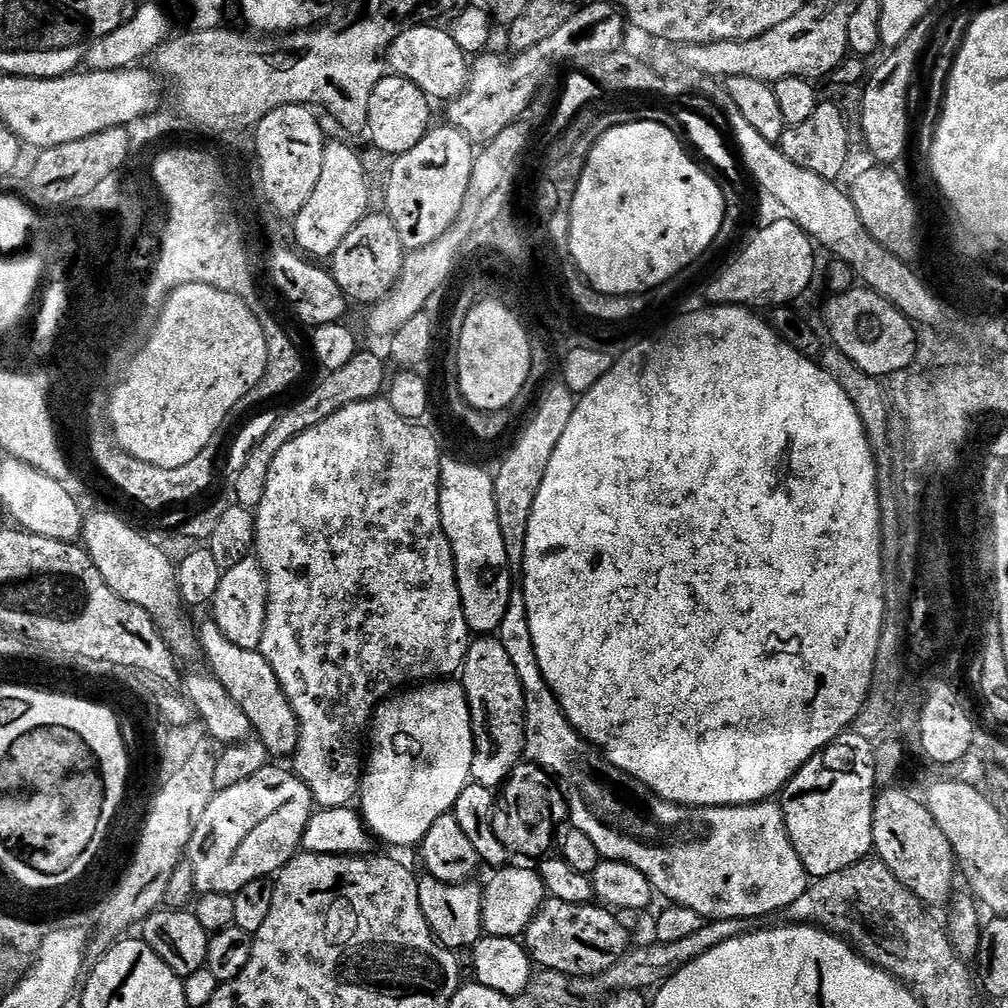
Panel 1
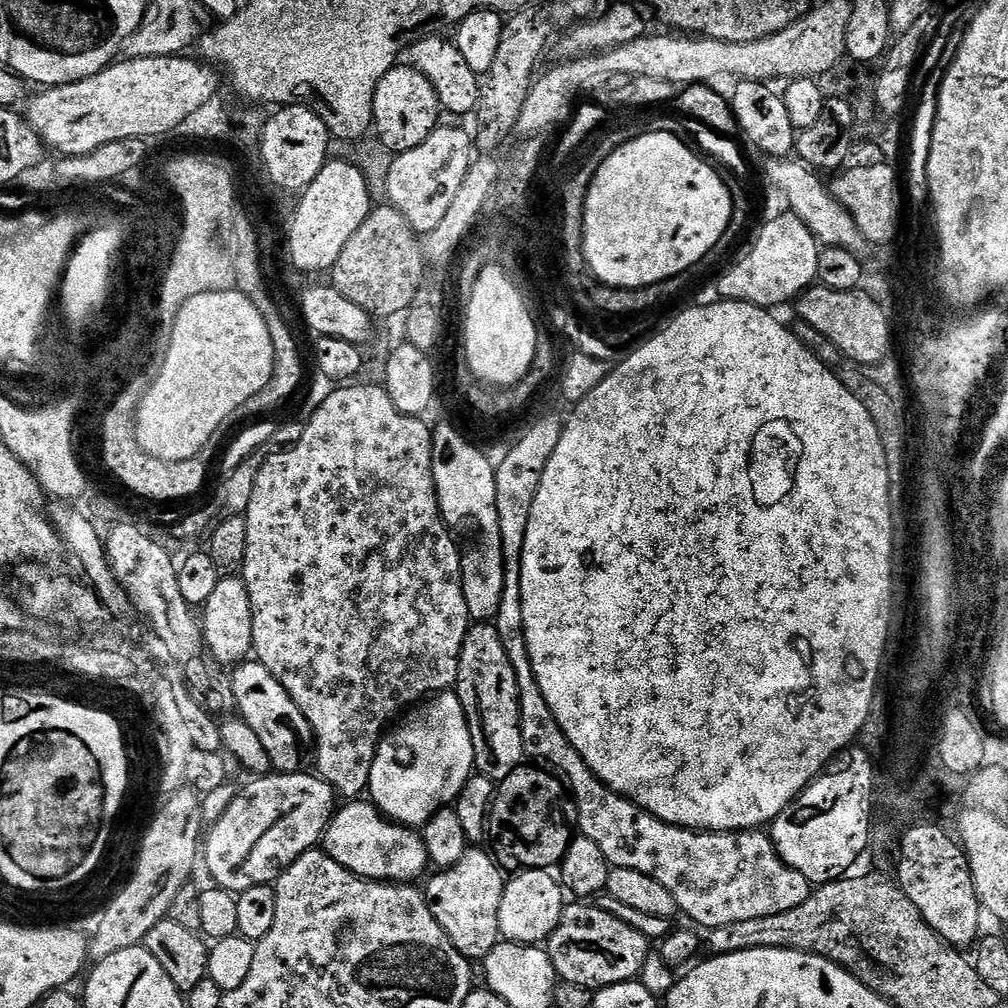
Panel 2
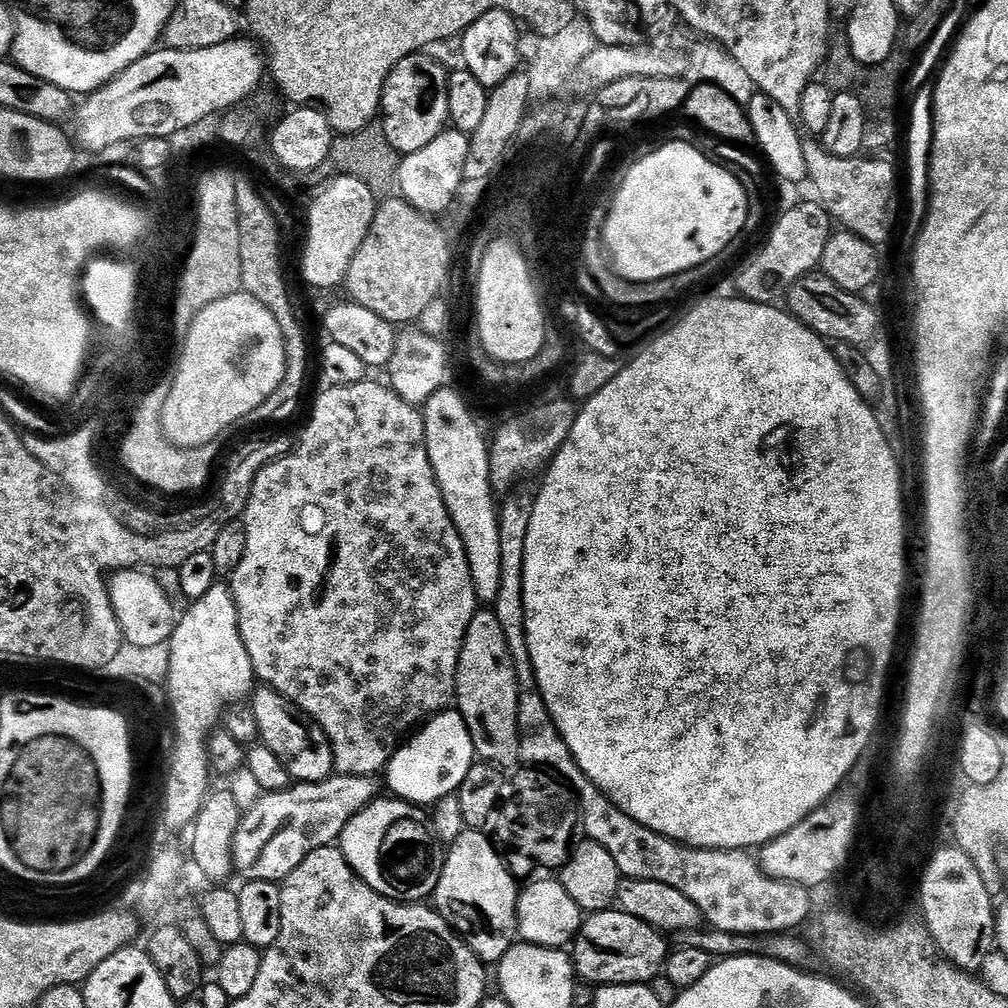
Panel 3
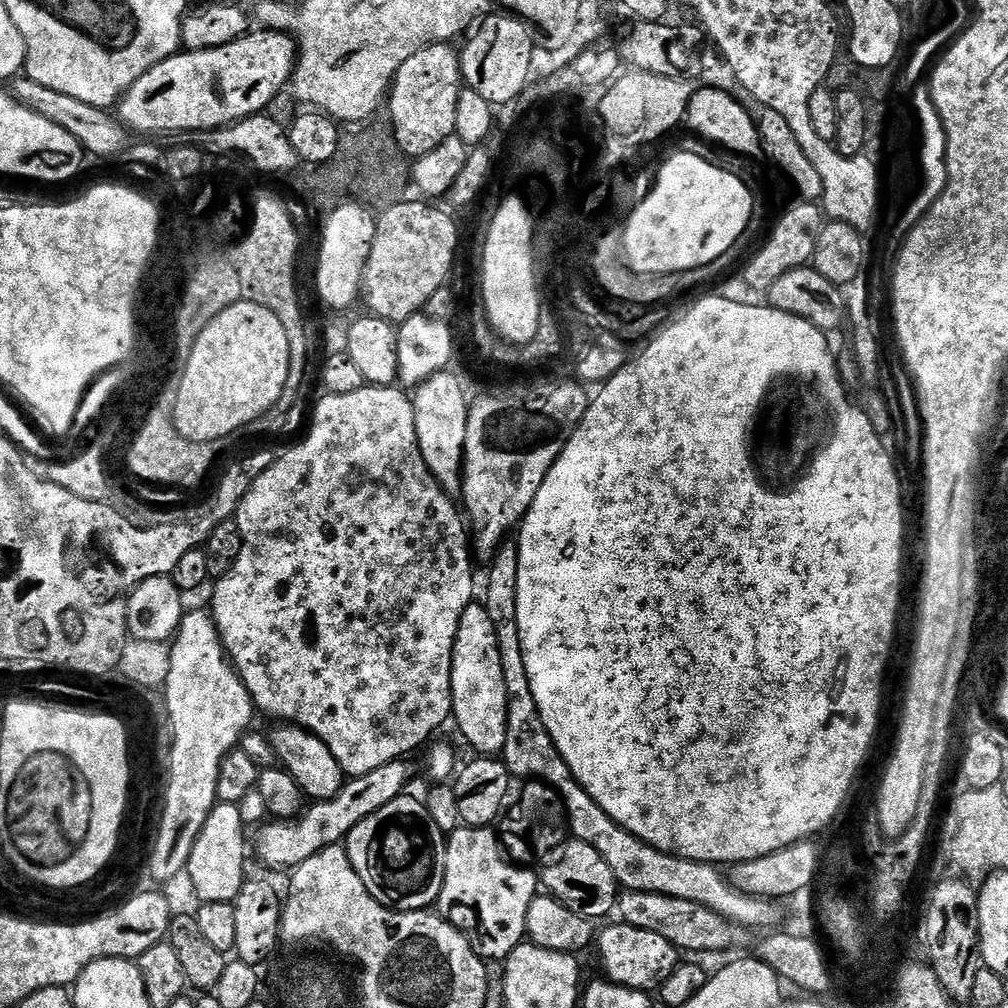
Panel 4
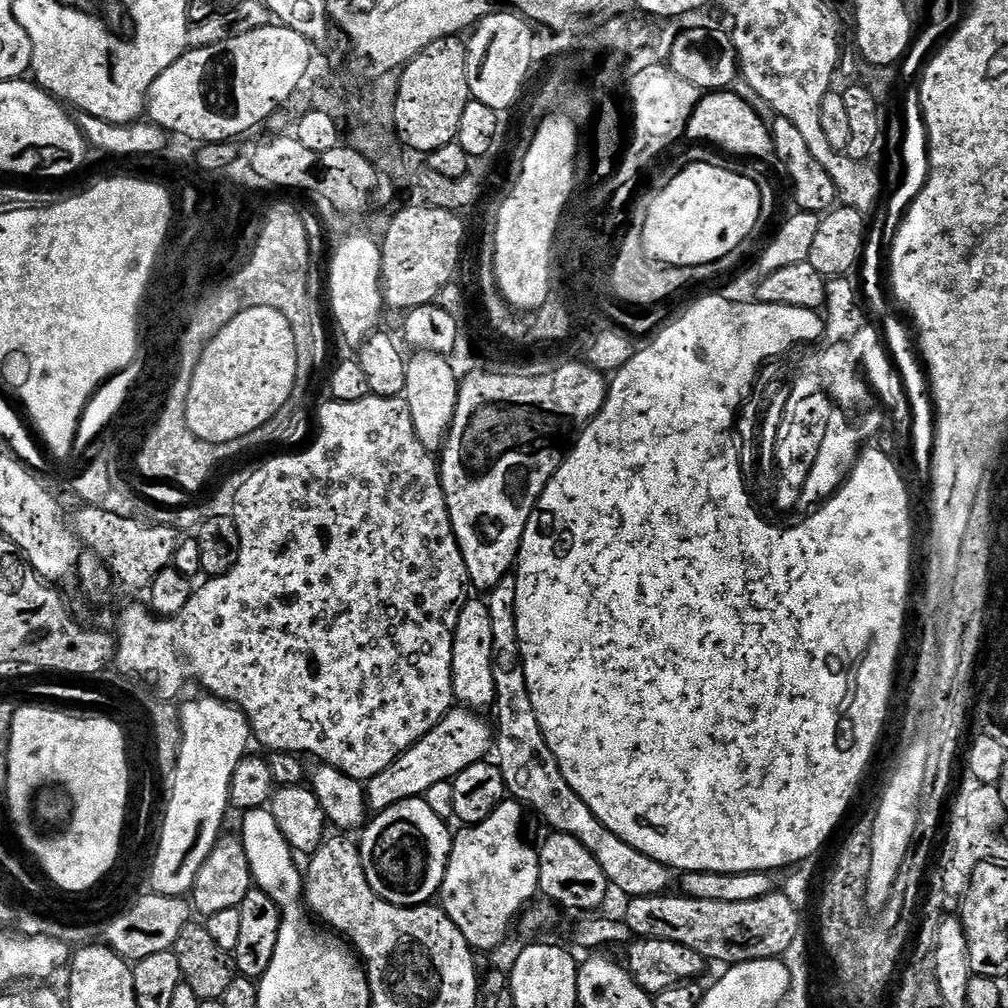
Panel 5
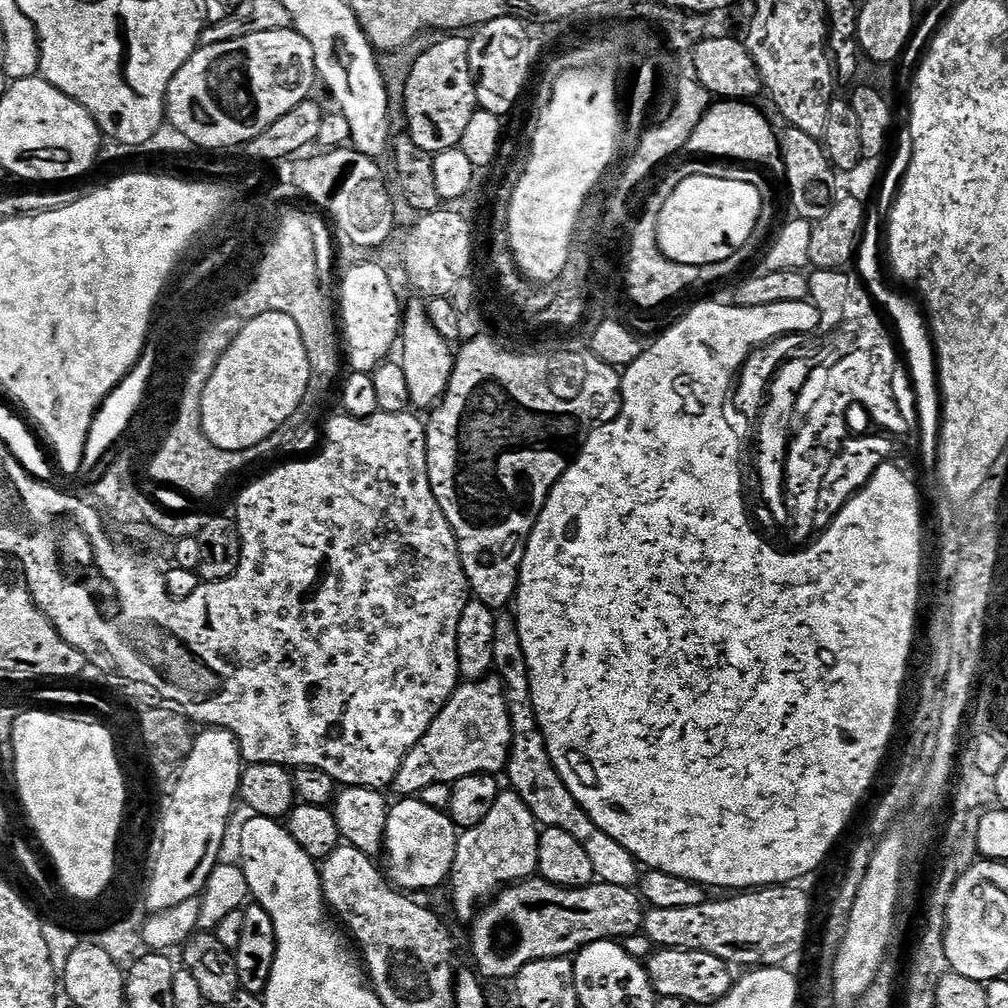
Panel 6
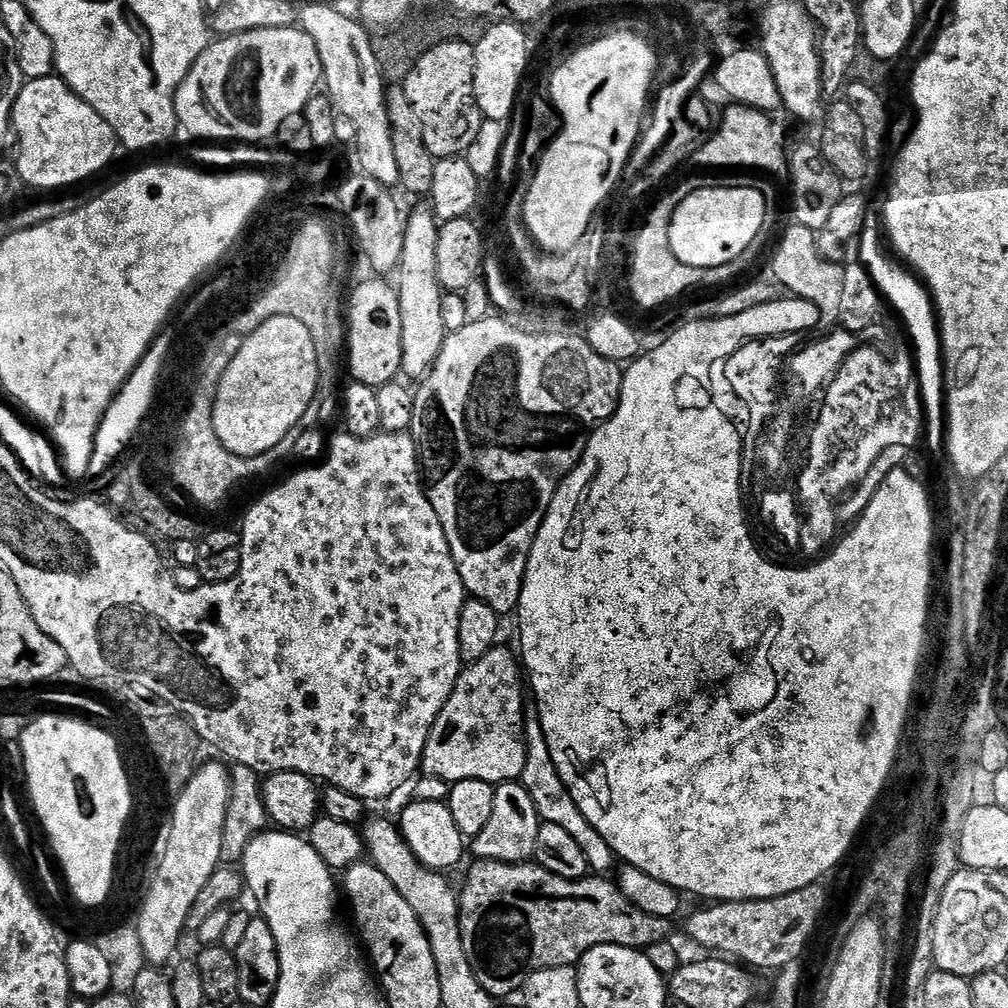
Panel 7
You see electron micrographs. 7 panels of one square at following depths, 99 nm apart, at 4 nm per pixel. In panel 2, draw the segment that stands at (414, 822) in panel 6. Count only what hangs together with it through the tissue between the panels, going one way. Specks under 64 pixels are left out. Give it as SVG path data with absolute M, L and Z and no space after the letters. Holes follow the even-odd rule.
M356 798L337 807L330 826L324 832L323 851L334 862L346 866L355 876L381 882L416 882L430 868L423 835L415 827L388 819L375 804Z

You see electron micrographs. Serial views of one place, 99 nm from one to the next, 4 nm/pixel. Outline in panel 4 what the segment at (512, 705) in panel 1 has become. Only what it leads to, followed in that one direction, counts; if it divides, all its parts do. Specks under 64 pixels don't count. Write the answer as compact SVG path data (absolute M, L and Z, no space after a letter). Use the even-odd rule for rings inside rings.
M480 602L469 604L462 614L462 622L458 622L458 634L452 655L452 716L454 724L456 720L457 726L460 727L465 742L476 751L473 753L484 758L492 758L503 753L508 725L506 674L502 674L502 654L498 646L498 634L494 630L494 622L490 622L490 614Z

